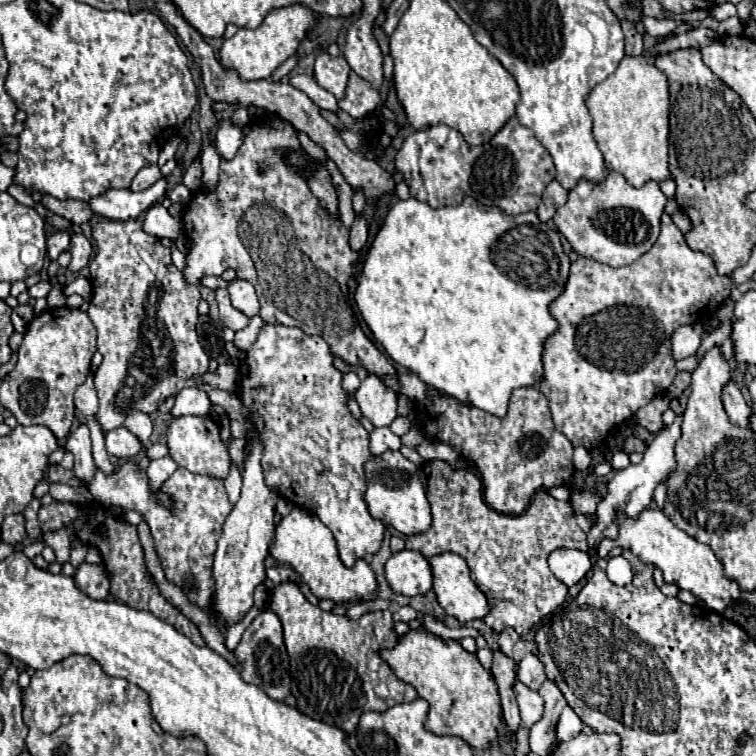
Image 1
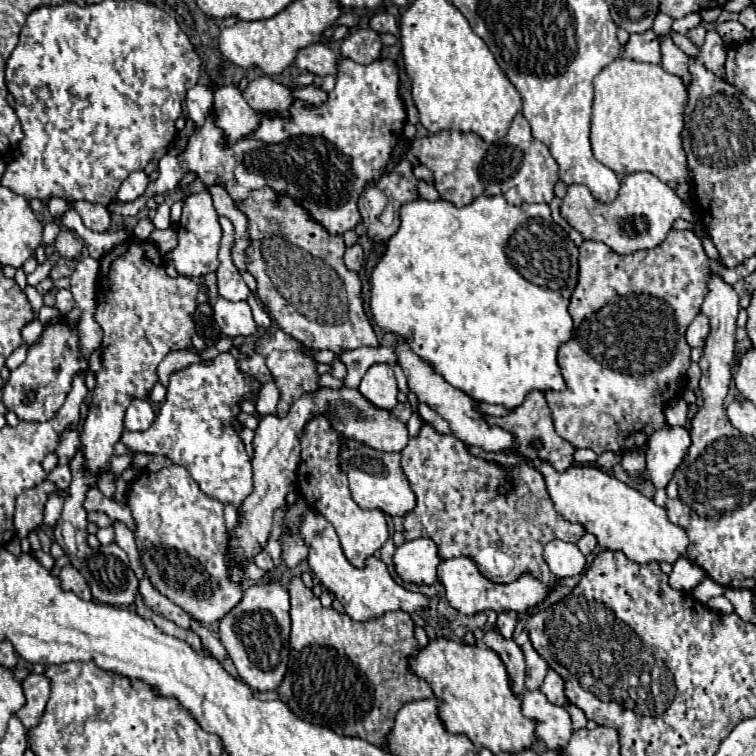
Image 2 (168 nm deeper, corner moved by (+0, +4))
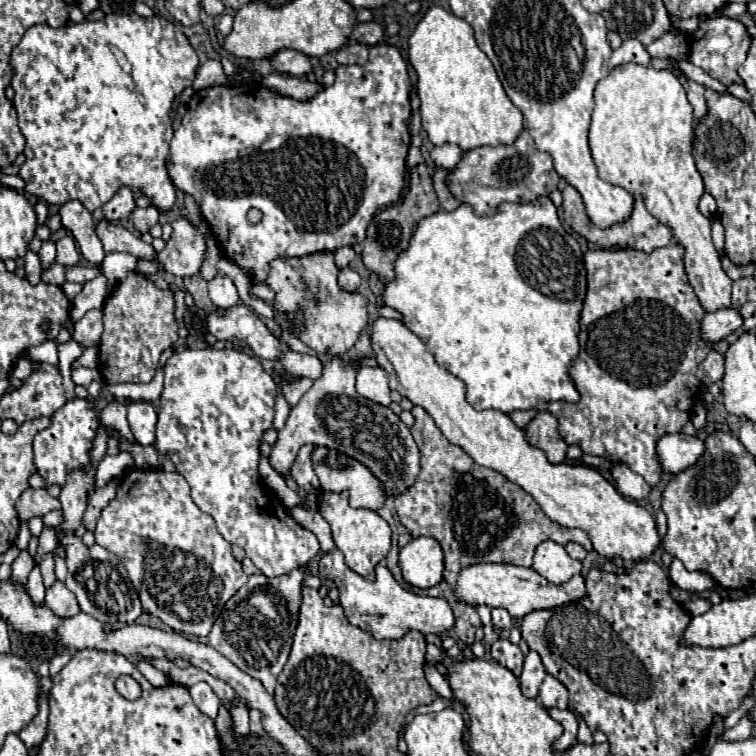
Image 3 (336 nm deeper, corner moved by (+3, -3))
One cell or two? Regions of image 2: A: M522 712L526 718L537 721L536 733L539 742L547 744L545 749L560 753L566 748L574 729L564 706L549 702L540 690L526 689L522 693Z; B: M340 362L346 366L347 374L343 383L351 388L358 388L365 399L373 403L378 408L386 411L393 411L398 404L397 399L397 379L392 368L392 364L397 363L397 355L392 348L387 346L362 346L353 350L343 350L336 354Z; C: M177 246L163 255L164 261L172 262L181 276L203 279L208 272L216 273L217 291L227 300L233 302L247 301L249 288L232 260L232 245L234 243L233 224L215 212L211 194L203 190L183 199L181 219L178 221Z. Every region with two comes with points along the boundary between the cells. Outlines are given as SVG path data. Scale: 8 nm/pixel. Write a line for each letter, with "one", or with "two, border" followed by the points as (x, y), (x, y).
A: one
B: two, border (390, 365), (383, 362), (375, 363), (360, 378), (358, 387)
C: two, border (220, 216), (218, 221), (222, 235), (217, 250), (218, 265), (216, 272)

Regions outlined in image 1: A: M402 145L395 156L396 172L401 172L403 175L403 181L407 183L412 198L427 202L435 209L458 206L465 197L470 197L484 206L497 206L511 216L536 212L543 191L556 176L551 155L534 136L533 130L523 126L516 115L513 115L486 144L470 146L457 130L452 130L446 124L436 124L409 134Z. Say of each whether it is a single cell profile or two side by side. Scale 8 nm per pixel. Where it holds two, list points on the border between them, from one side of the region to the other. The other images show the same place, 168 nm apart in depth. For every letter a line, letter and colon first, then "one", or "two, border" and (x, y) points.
A: one

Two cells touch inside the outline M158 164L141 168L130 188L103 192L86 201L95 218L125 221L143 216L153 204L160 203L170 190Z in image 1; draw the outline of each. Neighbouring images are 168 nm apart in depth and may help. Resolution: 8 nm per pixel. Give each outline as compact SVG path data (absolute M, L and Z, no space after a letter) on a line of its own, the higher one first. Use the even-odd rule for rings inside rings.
M149 164L149 166L144 166L141 168L135 178L133 178L130 189L133 192L141 192L141 190L146 190L153 186L155 182L161 180L164 177L164 174L161 173L161 168L157 166L158 164Z
M163 177L158 182L155 182L153 186L141 192L133 192L130 188L127 189L115 189L109 188L109 191L103 192L99 196L94 196L93 199L86 201L91 213L95 215L95 218L125 221L129 219L136 219L143 216L146 211L153 206L153 204L160 203L161 200L167 195L170 190L170 184L167 187L167 181L169 178Z

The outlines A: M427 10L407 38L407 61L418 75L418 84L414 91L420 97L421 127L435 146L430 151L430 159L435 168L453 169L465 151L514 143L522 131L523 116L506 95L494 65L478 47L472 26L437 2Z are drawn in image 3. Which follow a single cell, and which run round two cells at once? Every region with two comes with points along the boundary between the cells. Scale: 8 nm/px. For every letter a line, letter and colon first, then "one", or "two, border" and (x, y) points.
A: two, border (435, 146), (450, 142), (459, 146), (464, 151)

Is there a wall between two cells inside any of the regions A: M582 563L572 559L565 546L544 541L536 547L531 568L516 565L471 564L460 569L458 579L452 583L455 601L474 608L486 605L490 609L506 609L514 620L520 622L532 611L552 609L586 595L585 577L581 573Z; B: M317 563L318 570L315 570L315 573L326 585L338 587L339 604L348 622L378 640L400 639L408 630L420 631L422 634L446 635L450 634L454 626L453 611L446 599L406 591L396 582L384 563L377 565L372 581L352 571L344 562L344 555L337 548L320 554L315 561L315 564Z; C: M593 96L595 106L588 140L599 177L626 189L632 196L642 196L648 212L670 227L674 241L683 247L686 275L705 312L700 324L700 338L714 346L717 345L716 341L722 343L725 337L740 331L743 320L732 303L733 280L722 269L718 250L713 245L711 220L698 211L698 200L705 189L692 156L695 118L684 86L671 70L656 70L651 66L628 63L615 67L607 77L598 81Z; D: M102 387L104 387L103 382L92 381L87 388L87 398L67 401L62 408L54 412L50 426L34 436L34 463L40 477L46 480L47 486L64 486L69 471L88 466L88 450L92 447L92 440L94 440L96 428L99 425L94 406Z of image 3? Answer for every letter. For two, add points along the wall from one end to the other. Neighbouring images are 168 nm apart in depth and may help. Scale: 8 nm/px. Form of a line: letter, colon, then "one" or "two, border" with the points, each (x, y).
A: two, border (530, 568), (533, 568), (547, 580), (556, 584), (560, 584), (572, 576), (581, 573)
B: one
C: two, border (732, 307), (718, 310), (705, 313)
D: one

